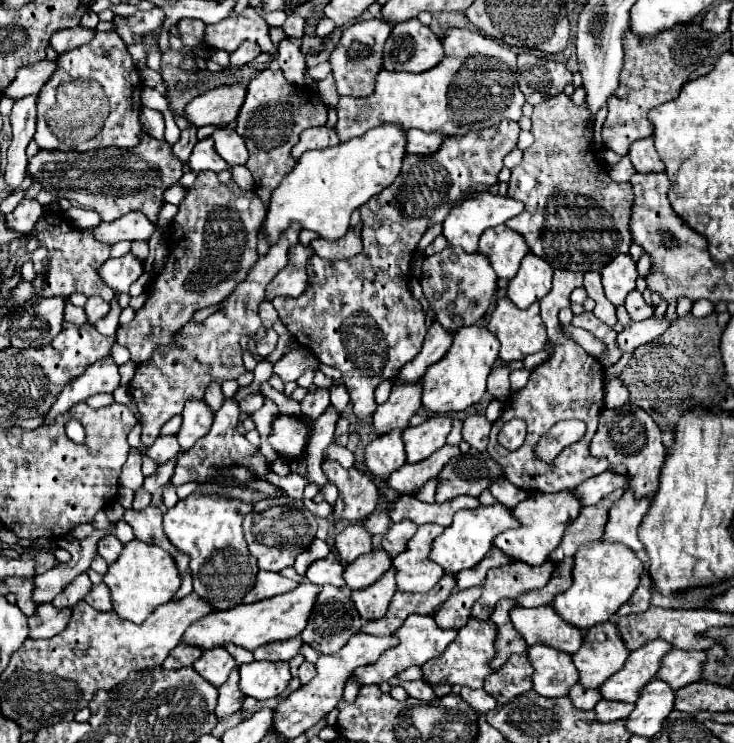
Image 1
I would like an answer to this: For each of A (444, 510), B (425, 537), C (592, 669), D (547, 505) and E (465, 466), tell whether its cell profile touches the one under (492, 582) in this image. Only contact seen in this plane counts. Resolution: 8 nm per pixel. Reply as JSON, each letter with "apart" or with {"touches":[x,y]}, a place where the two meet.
{"A":"apart","B":"apart","C":"apart","D":{"touches":[530,564]},"E":"apart"}

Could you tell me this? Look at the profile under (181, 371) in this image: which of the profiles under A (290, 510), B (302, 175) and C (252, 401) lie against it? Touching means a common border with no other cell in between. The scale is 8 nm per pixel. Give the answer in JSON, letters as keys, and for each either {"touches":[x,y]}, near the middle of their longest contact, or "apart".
{"A":"apart","B":{"touches":[285,230]},"C":"apart"}

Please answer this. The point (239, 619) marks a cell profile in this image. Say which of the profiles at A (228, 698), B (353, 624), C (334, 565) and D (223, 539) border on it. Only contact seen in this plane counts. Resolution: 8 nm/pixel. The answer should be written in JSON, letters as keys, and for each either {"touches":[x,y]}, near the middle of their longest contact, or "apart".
{"A":"apart","B":{"touches":[311,611]},"C":{"touches":[313,583]},"D":{"touches":[228,609]}}

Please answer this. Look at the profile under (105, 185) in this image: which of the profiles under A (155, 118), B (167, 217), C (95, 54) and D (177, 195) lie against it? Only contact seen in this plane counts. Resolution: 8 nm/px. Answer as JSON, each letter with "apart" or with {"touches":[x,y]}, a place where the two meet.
{"A":{"touches":[154,137]},"B":{"touches":[158,213]},"C":{"touches":[111,146]},"D":{"touches":[166,189]}}

